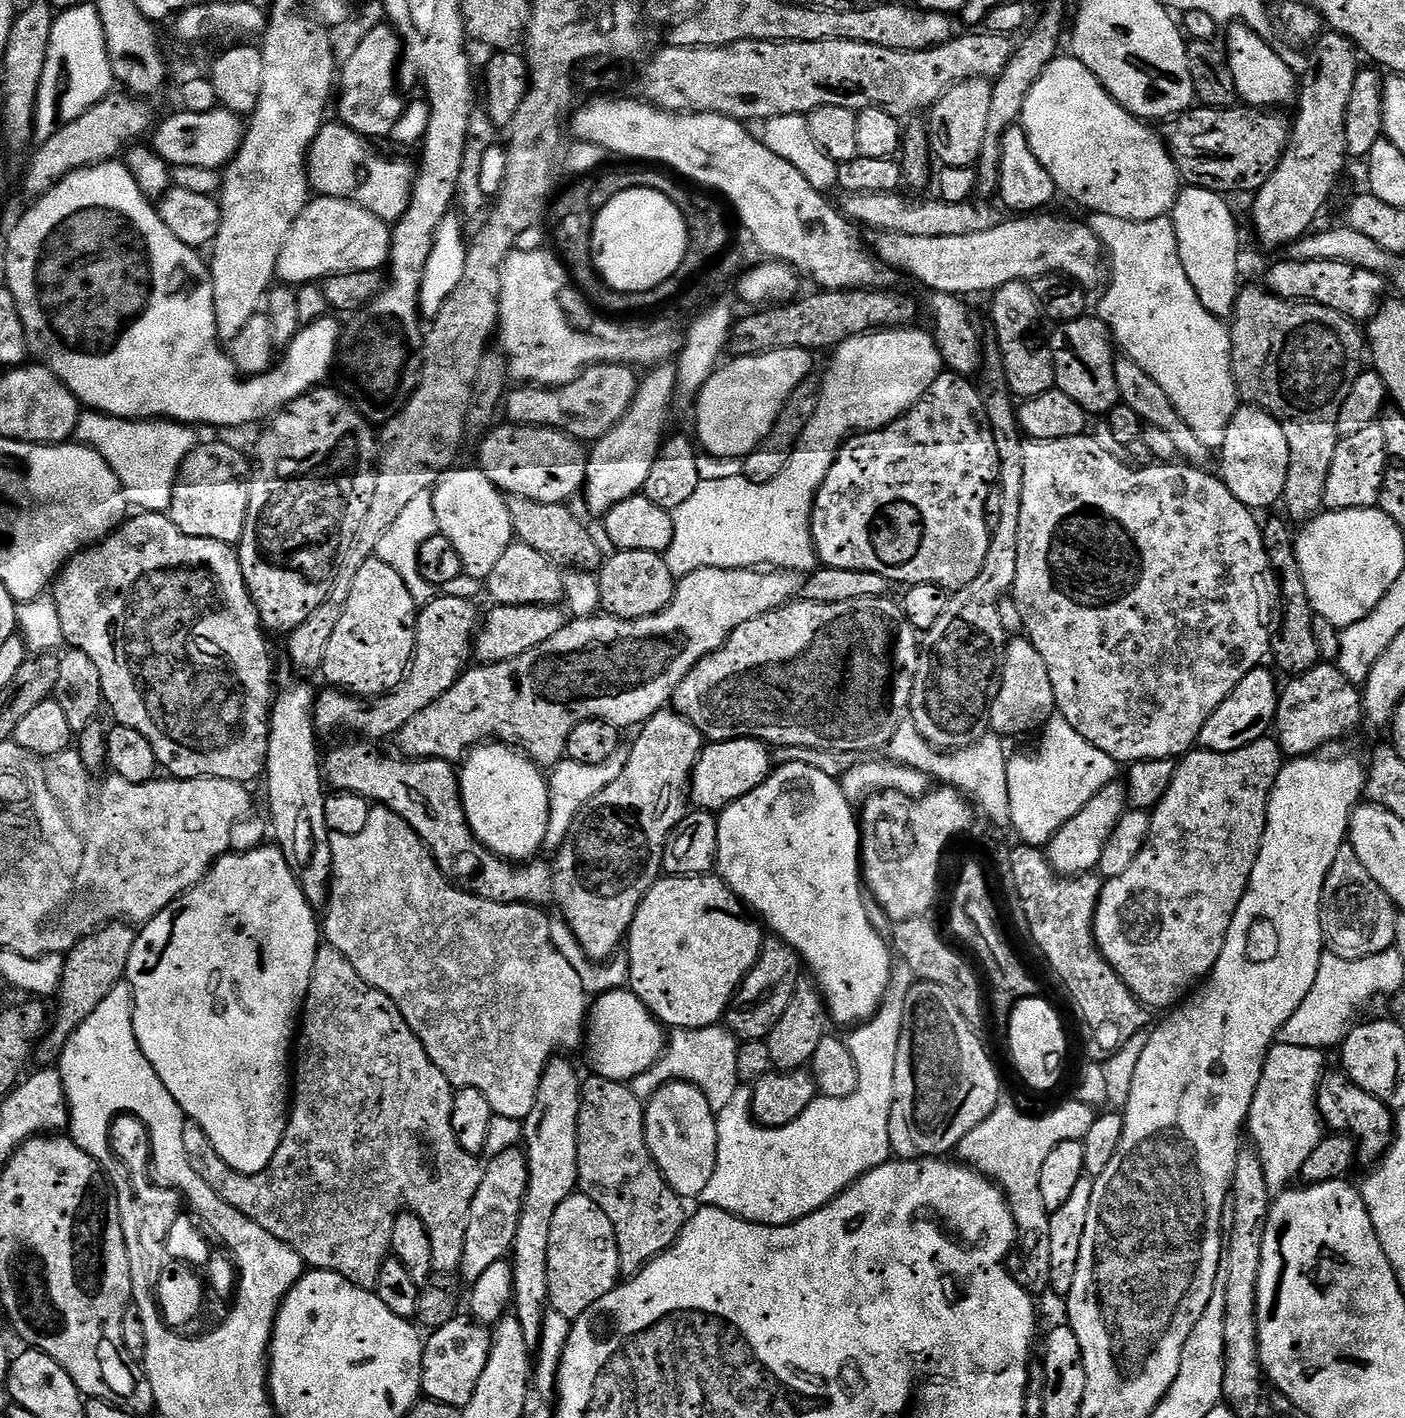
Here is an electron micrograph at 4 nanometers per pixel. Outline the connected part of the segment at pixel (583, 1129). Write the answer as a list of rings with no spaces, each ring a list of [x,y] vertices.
[[[595,1074],[589,1075],[583,1081],[582,1091],[580,1093],[580,1113],[578,1114],[578,1178],[576,1183],[579,1191],[586,1198],[590,1198],[594,1203],[606,1213],[606,1218],[610,1218],[610,1226],[614,1226],[614,1238],[618,1242],[618,1258],[620,1259],[620,1271],[625,1277],[631,1278],[636,1273],[641,1272],[651,1260],[656,1256],[661,1256],[668,1247],[680,1237],[680,1232],[684,1228],[686,1211],[684,1212],[685,1197],[671,1188],[666,1182],[664,1175],[660,1173],[660,1167],[652,1160],[650,1150],[646,1146],[644,1137],[644,1109],[645,1101],[634,1098],[631,1087],[627,1083],[619,1080],[607,1080]]]

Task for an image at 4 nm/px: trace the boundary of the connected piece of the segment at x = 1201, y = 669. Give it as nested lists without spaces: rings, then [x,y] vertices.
[[[1092,434],[1074,438],[1058,438],[1057,440],[1028,440],[1024,445],[1022,466],[1024,473],[1022,474],[1022,518],[1018,526],[1018,574],[1014,578],[1014,586],[1010,595],[1018,606],[1018,614],[1022,614],[1027,639],[1032,641],[1034,650],[1038,650],[1038,654],[1042,654],[1042,662],[1046,662],[1046,670],[1050,670],[1050,686],[1054,686],[1056,712],[1062,718],[1066,718],[1066,722],[1070,722],[1070,726],[1074,726],[1074,730],[1078,730],[1078,734],[1082,734],[1082,738],[1086,738],[1086,742],[1094,742],[1094,746],[1098,746],[1098,750],[1102,750],[1102,754],[1110,754],[1110,758],[1114,758],[1117,765],[1136,764],[1139,760],[1171,760],[1183,757],[1197,747],[1202,734],[1202,726],[1206,726],[1206,722],[1214,714],[1214,710],[1218,710],[1218,706],[1222,706],[1222,702],[1226,702],[1226,698],[1232,693],[1234,686],[1238,686],[1238,682],[1242,682],[1242,678],[1246,678],[1246,674],[1250,674],[1250,670],[1261,667],[1269,659],[1272,651],[1274,584],[1273,581],[1272,584],[1268,581],[1270,561],[1266,554],[1266,546],[1262,542],[1261,521],[1259,519],[1256,521],[1257,513],[1253,509],[1247,508],[1242,502],[1238,502],[1238,498],[1234,498],[1234,494],[1230,494],[1230,490],[1224,485],[1223,479],[1219,475],[1211,476],[1210,473],[1204,472],[1208,470],[1203,467],[1189,466],[1184,462],[1157,462],[1150,468],[1138,468],[1132,464],[1123,464],[1118,462],[1118,458],[1106,454],[1106,450],[1102,450],[1102,446],[1098,446],[1095,435]]]

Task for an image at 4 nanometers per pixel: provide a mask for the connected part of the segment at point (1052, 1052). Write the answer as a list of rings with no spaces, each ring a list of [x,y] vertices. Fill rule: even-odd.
[[[1041,998],[1019,1000],[1006,1021],[1008,1048],[1012,1051],[1012,1064],[1016,1072],[1032,1088],[1048,1092],[1064,1072],[1064,1059],[1068,1056],[1068,1036],[1060,1016]]]

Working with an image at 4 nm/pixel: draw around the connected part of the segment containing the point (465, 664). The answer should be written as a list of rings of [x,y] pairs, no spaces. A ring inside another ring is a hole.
[[[440,596],[427,601],[419,609],[416,617],[416,655],[412,657],[412,666],[408,669],[405,680],[402,681],[394,692],[386,692],[383,696],[361,698],[353,696],[343,690],[327,690],[320,692],[316,698],[316,727],[321,733],[340,732],[345,728],[348,732],[361,732],[363,739],[368,742],[381,742],[387,738],[395,737],[396,733],[410,722],[430,702],[438,702],[454,682],[458,682],[469,667],[474,656],[474,637],[478,631],[478,616],[476,620],[476,608],[464,596]]]

